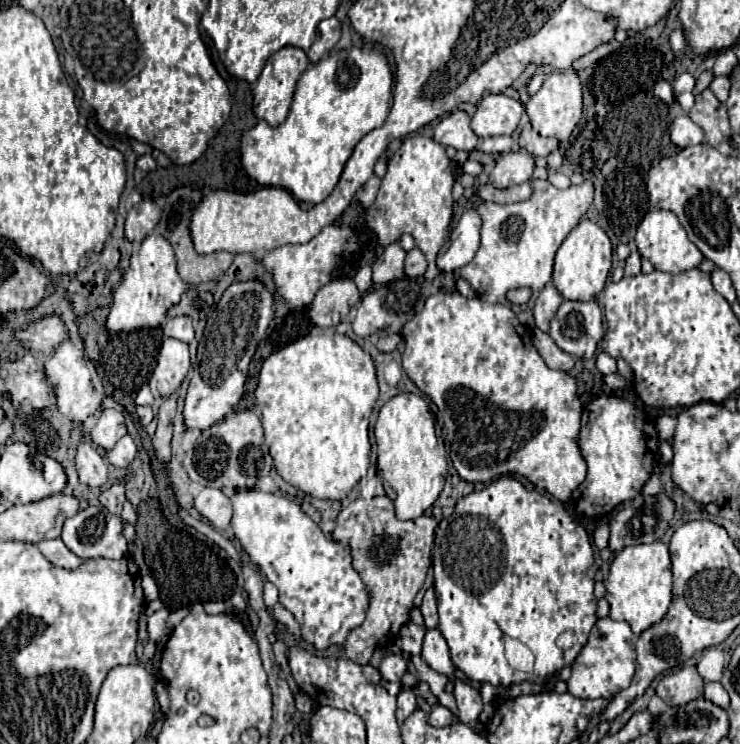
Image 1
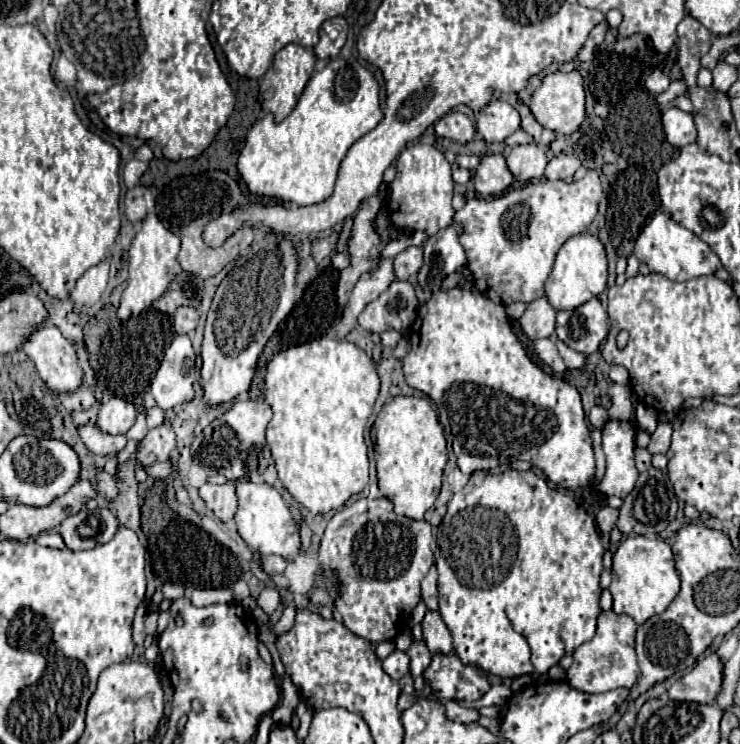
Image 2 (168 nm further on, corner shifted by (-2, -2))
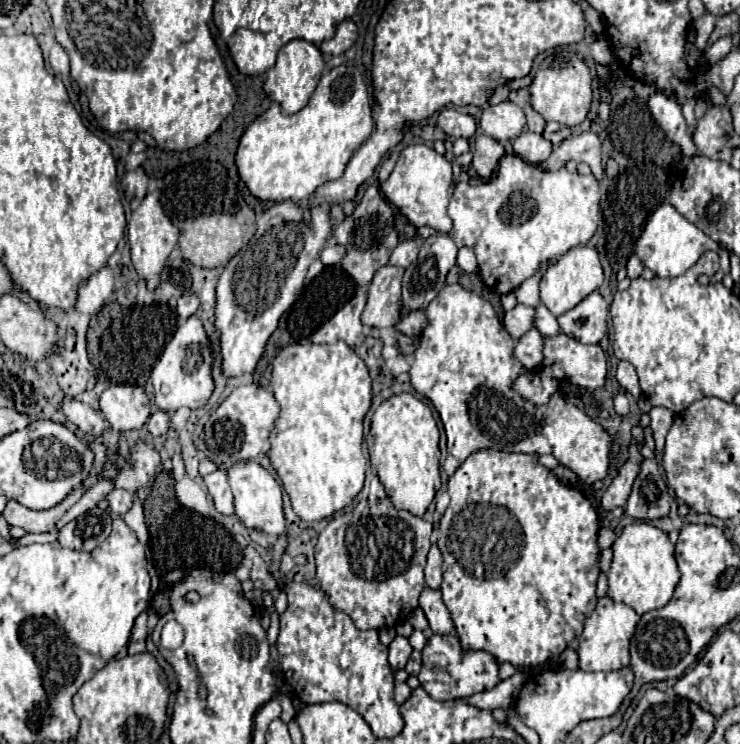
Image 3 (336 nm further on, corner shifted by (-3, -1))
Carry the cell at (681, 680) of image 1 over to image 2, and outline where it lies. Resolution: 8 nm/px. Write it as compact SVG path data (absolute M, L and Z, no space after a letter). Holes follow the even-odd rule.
M711 653L699 661L699 665L677 679L669 687L669 697L673 701L695 701L713 705L723 685L723 661L717 653Z

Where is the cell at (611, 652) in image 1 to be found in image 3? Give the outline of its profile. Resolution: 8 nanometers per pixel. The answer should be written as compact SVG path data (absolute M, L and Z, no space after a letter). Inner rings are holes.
M600 598L594 612L584 620L584 632L580 636L578 646L578 666L584 672L610 672L630 666L630 638L636 630L640 616L626 604L614 602L612 598Z

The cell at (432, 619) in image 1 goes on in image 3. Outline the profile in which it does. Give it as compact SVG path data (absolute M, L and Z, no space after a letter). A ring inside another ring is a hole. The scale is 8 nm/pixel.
M432 546L428 552L428 564L426 564L426 586L432 590L440 590L442 584L442 554L438 546Z

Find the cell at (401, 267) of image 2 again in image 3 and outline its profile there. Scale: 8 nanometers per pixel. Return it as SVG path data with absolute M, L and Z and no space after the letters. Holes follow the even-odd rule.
M406 240L402 244L398 244L390 256L390 264L396 268L408 268L408 264L412 264L418 256L418 242L416 240Z

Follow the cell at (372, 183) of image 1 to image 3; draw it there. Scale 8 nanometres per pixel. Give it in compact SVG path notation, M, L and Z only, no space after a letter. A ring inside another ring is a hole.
M368 186L348 222L350 222L350 226L344 226L344 222L342 222L336 228L336 242L346 246L346 250L348 250L346 256L342 258L342 268L348 276L354 278L354 282L358 286L368 286L372 282L372 276L384 264L388 264L390 254L398 244L398 234L394 232L394 214L392 214L390 204L380 194L380 190L376 186Z

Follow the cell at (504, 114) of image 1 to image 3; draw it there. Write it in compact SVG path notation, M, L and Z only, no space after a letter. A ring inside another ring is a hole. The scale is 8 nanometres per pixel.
M506 100L496 106L484 106L480 116L480 130L498 142L514 140L526 130L526 118L520 106Z

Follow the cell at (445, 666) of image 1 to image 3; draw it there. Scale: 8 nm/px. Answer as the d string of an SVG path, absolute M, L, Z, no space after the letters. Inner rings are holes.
M424 588L422 596L420 596L420 608L424 610L424 614L428 618L428 624L430 624L432 632L444 632L444 636L448 632L454 632L454 624L452 624L450 612L448 612L448 608L442 602L440 590Z

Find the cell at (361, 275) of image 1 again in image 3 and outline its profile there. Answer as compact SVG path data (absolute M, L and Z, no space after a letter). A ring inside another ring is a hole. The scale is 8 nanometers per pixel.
M330 242L330 244L322 250L320 260L324 262L324 266L334 266L334 264L340 264L344 256L346 256L346 248L340 246L340 244L336 244L336 242Z

